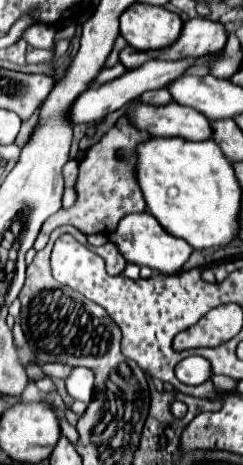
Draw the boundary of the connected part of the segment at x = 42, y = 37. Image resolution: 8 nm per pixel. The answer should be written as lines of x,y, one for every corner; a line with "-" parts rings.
34,25
24,33
24,41
32,47
40,47
40,49
48,49
54,51
54,35
56,35
56,27
54,25

